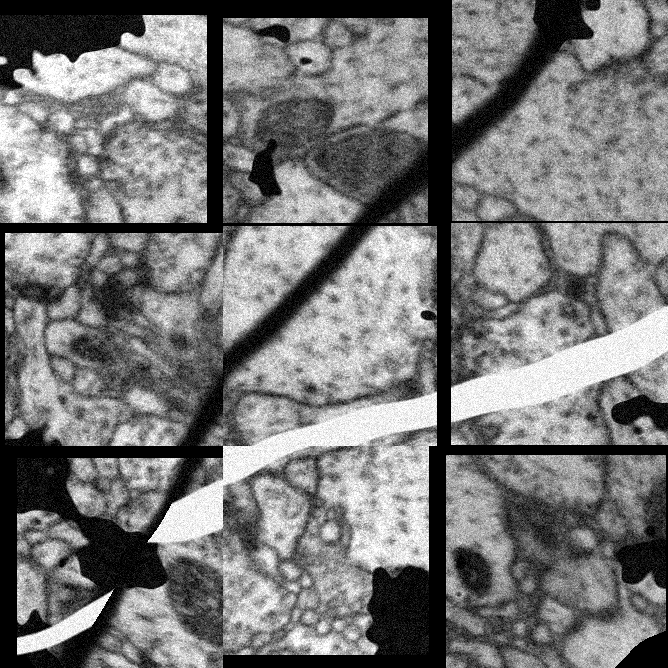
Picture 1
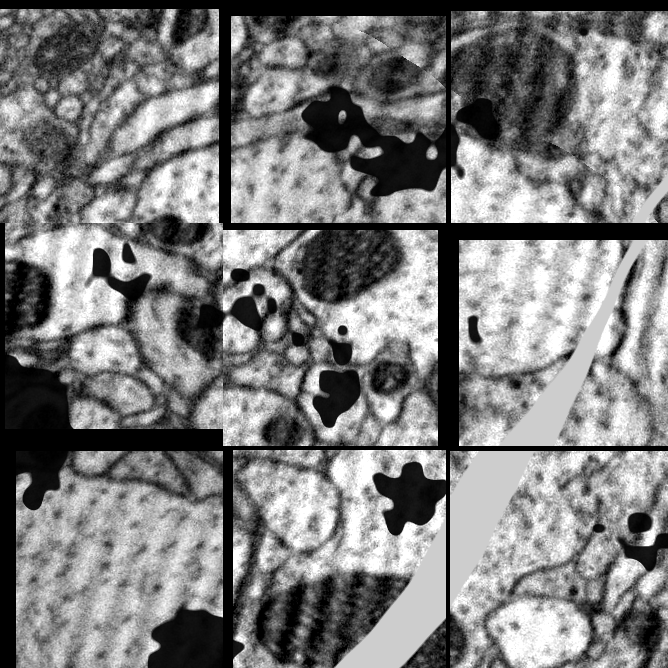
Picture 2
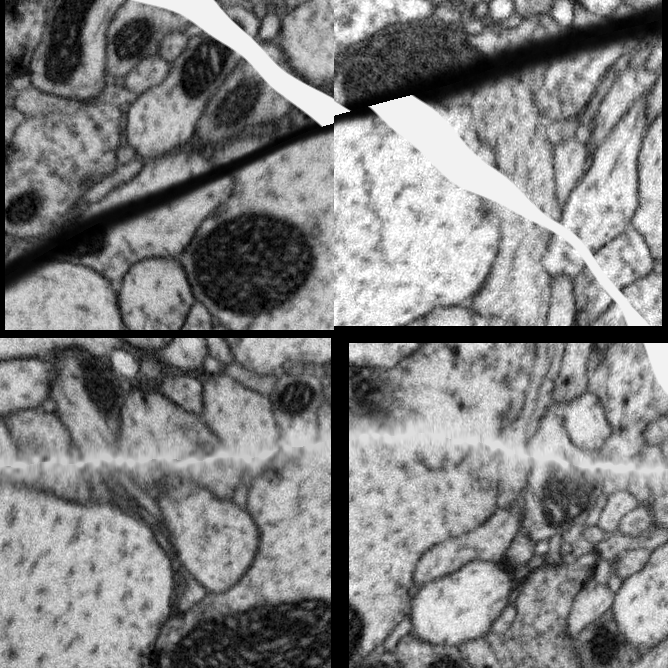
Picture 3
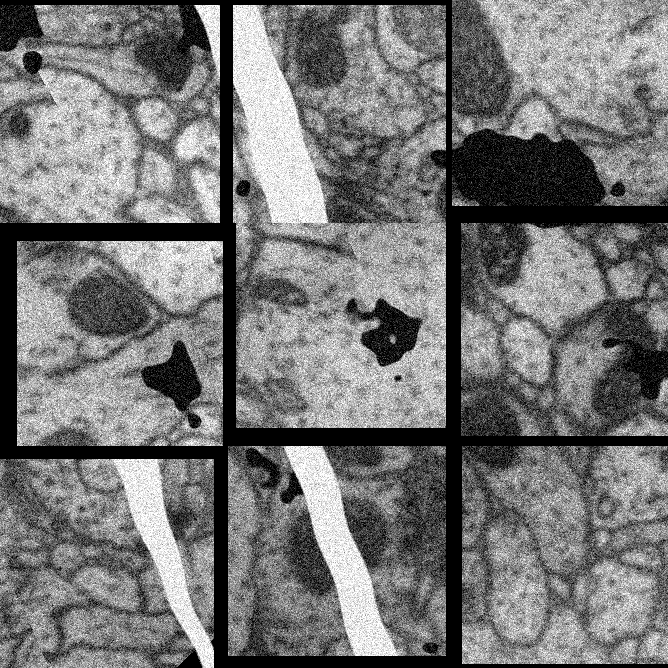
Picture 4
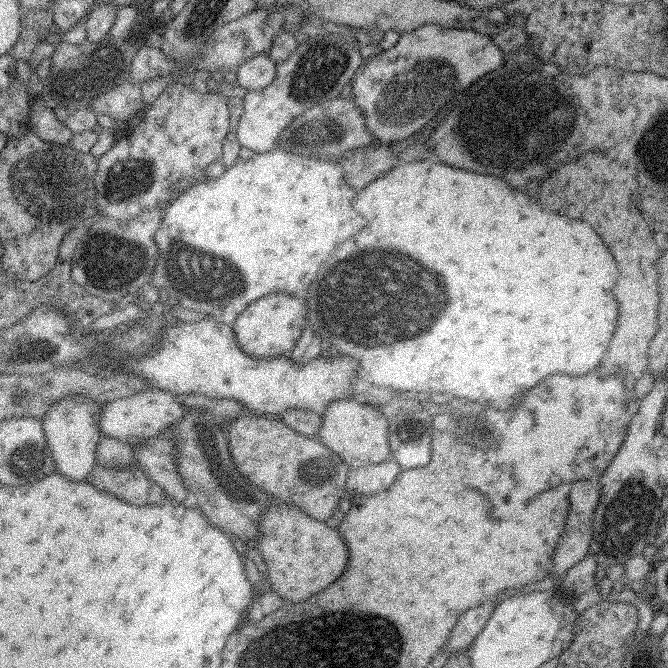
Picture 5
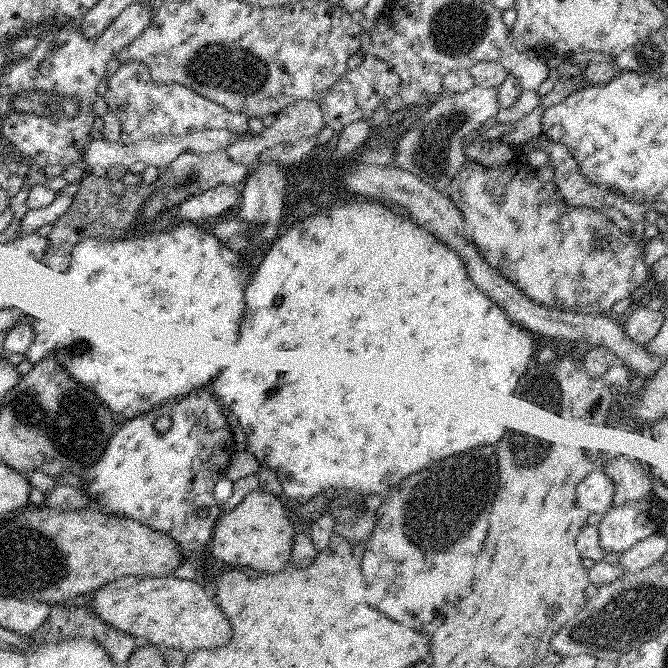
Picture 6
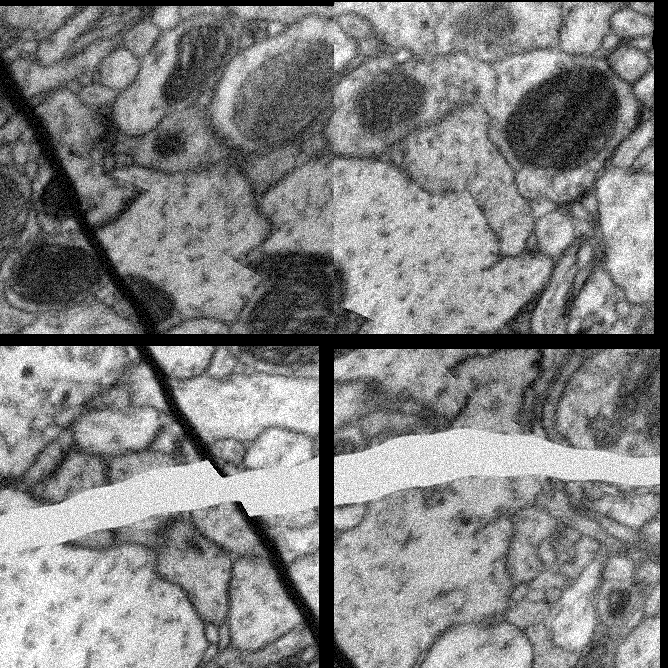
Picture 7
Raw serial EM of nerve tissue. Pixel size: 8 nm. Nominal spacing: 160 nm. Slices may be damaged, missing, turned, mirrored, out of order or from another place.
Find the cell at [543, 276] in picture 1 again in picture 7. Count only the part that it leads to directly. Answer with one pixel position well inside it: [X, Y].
[283, 458]

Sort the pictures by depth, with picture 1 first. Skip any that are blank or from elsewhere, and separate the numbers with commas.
1, 6, 4, 2, 3, 5, 7

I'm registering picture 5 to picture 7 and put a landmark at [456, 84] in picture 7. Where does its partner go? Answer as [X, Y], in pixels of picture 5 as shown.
[588, 105]

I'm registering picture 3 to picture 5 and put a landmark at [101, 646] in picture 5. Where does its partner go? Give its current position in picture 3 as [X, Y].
[42, 644]

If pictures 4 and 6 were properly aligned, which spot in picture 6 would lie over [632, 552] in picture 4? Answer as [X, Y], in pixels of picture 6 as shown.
[236, 494]

